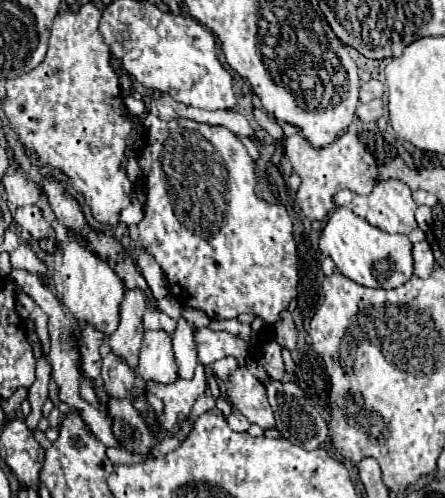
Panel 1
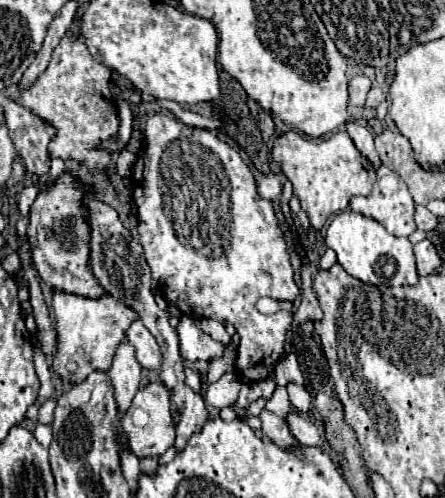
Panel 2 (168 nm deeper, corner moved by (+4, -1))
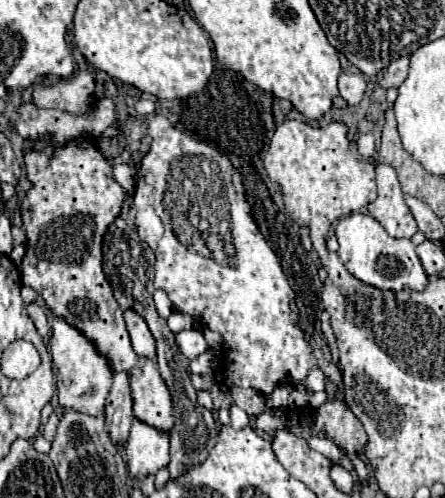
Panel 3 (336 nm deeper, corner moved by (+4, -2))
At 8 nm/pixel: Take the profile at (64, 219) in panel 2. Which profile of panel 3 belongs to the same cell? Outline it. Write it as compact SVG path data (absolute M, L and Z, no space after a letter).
M75 144L29 152L25 154L25 168L33 188L21 202L21 216L27 234L27 252L21 264L23 284L41 294L55 316L81 328L81 332L97 344L97 350L109 358L115 372L129 372L135 418L169 432L173 426L169 390L159 376L157 364L133 352L123 310L113 300L113 292L101 268L103 234L119 216L123 204L123 188L115 182L113 168L97 146L81 150Z

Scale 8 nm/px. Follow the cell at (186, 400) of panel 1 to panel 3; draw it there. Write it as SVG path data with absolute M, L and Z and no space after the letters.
M135 418L125 444L125 458L129 474L135 480L141 482L147 474L155 474L169 464L169 432Z

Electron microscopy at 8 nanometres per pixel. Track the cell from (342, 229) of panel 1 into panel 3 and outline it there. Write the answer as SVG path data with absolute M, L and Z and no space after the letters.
M351 214L335 226L335 236L339 240L339 258L345 268L365 284L379 290L423 290L427 284L427 274L415 254L415 244L409 238L391 238L385 228L369 214Z

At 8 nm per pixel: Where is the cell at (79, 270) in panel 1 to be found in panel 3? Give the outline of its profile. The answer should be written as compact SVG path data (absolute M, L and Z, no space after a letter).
M55 316L51 324L51 340L49 340L49 352L55 366L57 376L57 392L59 392L59 404L63 408L75 408L85 414L101 414L105 408L105 398L111 388L113 380L113 368L111 362L99 354L97 346L75 326L71 326L65 318Z

